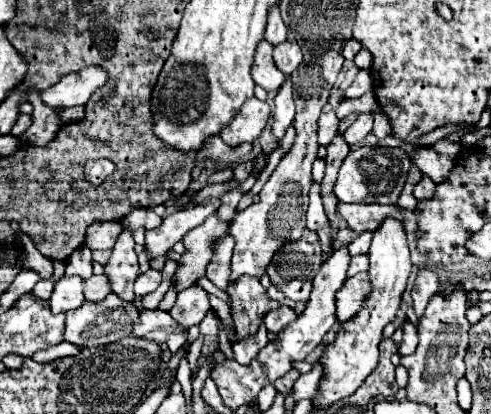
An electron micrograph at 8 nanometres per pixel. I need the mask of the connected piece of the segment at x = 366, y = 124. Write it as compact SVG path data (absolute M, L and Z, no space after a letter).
M368 112L368 114L360 114L360 116L356 118L356 122L344 132L344 140L346 140L350 146L356 144L356 142L360 142L362 138L366 138L366 136L370 134L372 122L374 122L374 118L372 118L370 112Z

